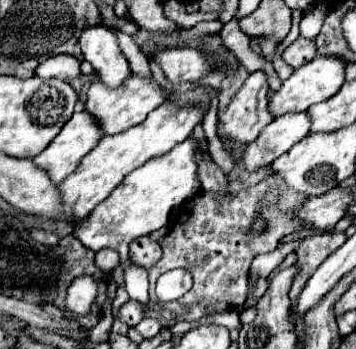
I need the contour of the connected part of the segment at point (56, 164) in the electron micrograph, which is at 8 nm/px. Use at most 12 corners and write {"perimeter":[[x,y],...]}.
{"perimeter":[[88,111],[74,113],[32,161],[62,183],[102,139]]}

